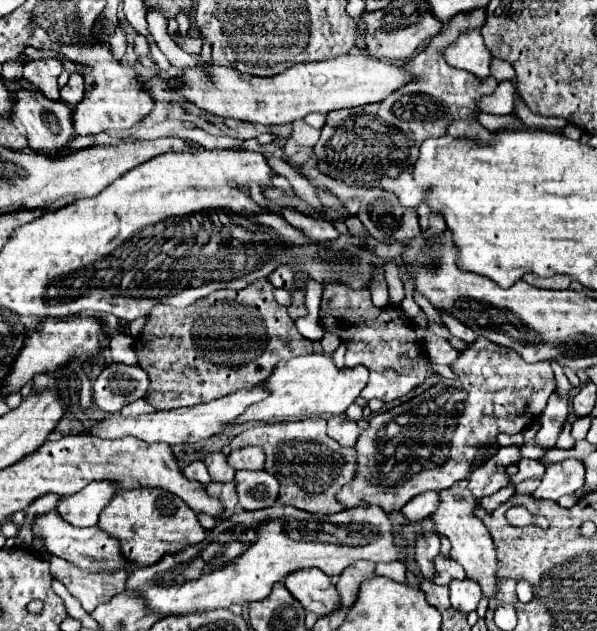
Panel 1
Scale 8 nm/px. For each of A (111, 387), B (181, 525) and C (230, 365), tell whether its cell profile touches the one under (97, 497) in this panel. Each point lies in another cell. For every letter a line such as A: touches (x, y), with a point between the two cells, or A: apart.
A: apart
B: touches (106, 505)
C: apart

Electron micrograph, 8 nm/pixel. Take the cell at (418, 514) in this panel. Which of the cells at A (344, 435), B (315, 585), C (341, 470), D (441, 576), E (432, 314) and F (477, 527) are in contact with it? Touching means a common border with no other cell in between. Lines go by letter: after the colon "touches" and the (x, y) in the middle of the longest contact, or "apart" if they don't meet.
A: apart
B: apart
C: apart
D: apart
E: apart
F: touches (438, 504)

